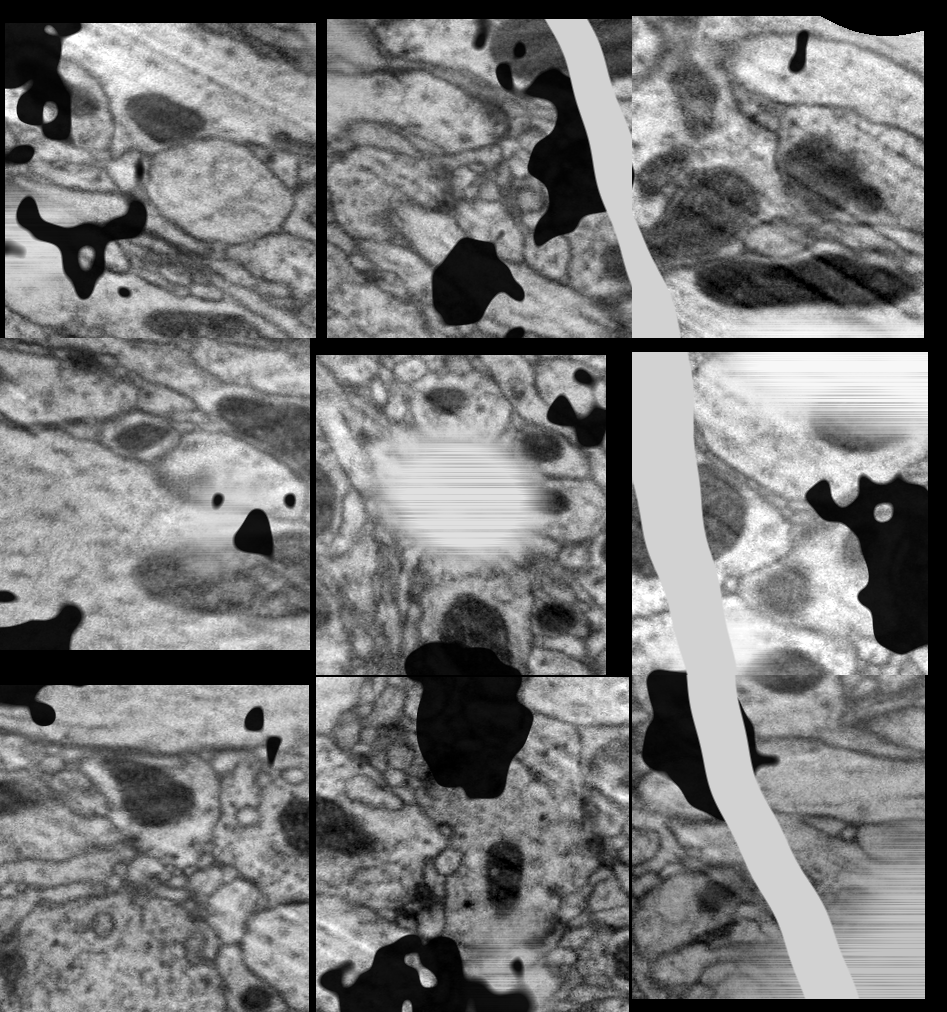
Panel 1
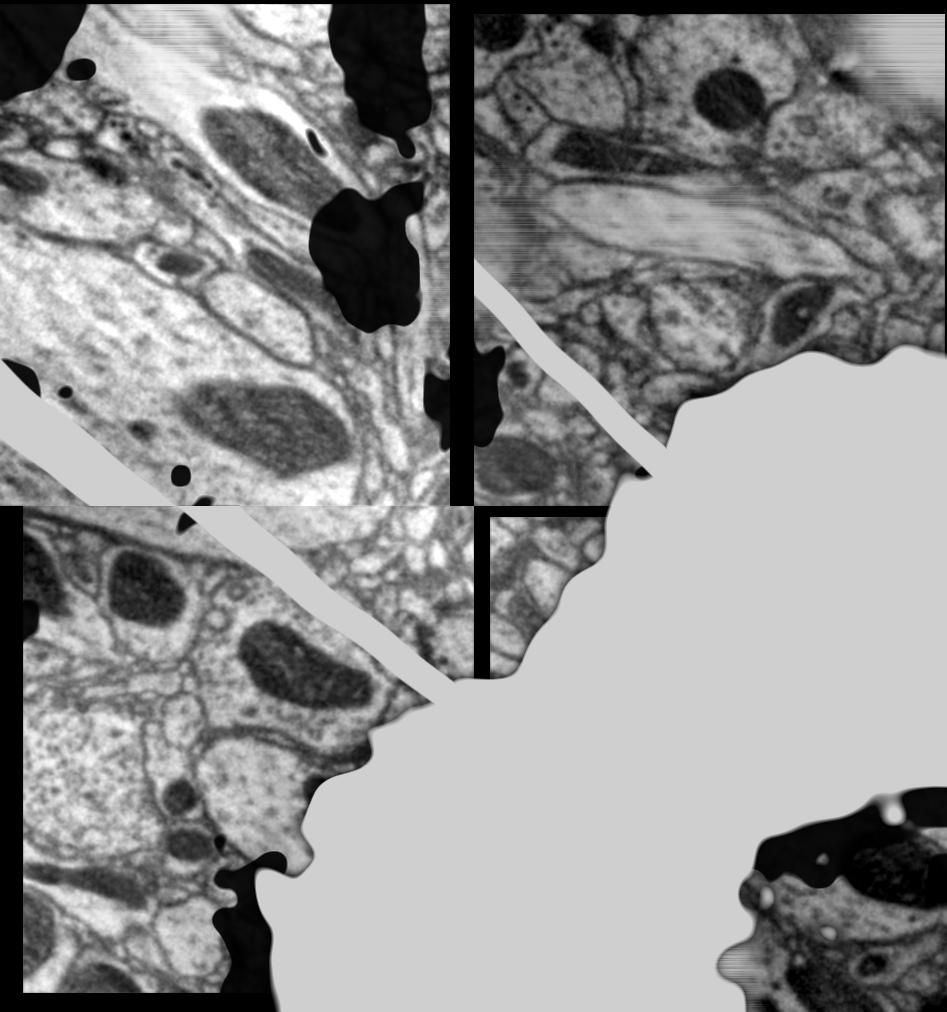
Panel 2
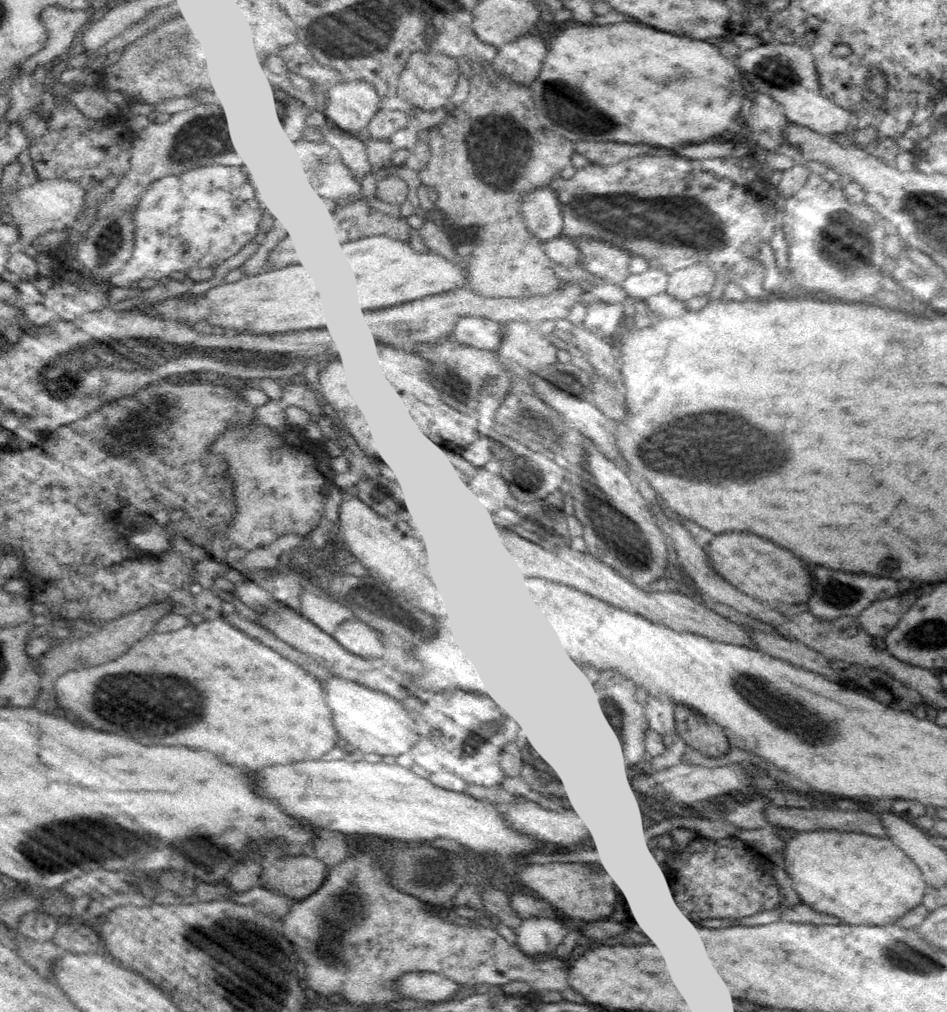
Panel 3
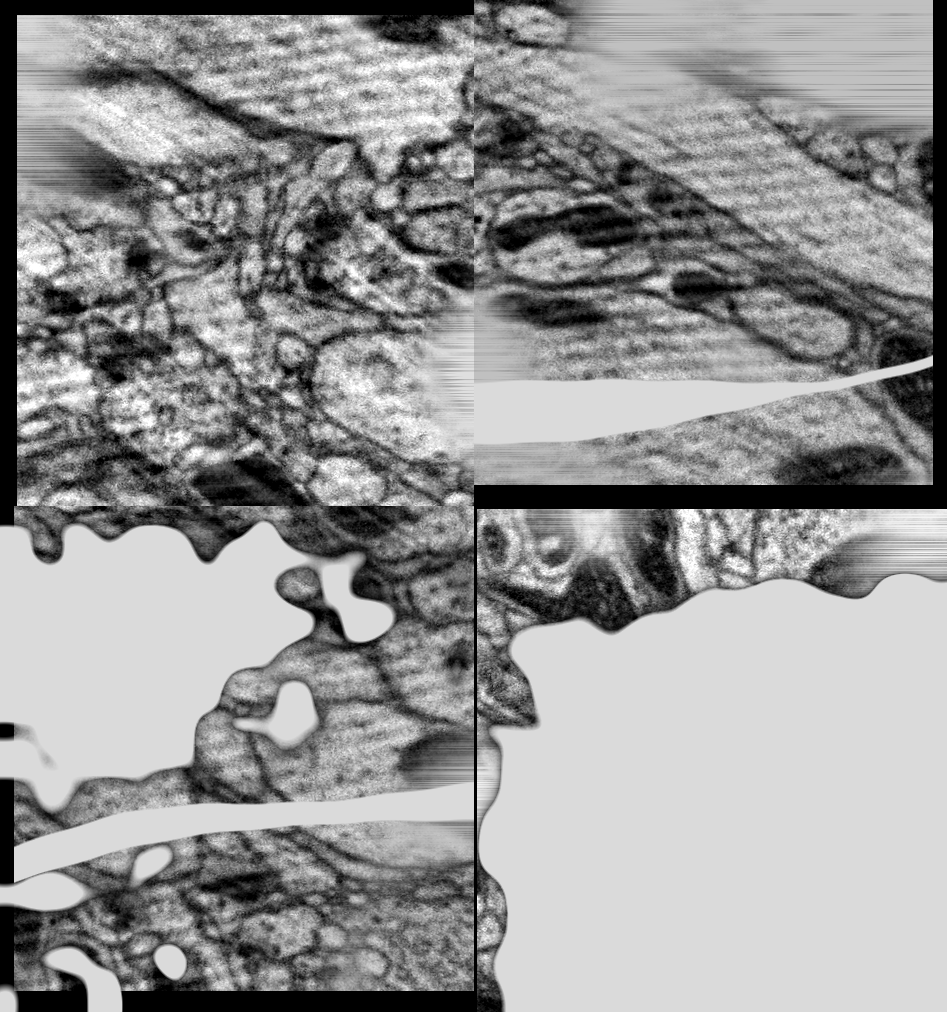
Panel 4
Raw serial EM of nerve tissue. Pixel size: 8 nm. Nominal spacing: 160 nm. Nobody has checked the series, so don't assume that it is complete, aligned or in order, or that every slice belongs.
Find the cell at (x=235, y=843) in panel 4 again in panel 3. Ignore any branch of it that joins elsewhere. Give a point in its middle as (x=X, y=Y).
(x=354, y=636)

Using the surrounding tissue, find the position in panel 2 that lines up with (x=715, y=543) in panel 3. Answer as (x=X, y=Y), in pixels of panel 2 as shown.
(x=326, y=354)

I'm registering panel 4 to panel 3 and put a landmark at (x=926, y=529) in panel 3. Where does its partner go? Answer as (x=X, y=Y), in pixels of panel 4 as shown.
(x=580, y=332)

